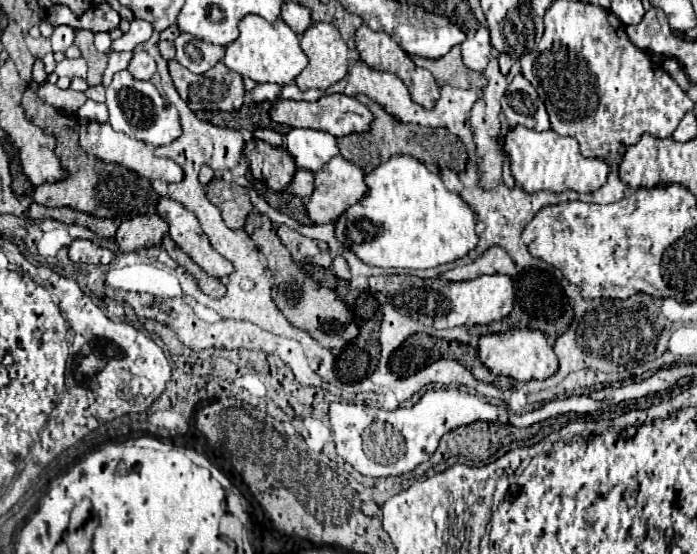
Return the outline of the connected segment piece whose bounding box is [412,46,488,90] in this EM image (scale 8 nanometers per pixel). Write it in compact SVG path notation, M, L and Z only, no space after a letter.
M458 46L452 48L446 56L438 58L438 60L426 60L426 58L416 58L416 56L412 56L412 60L418 66L428 68L434 74L434 78L440 86L450 84L450 86L456 86L456 88L472 88L472 90L476 90L476 88L480 90L480 88L488 86L488 80L486 80L484 74L470 70L462 62Z

